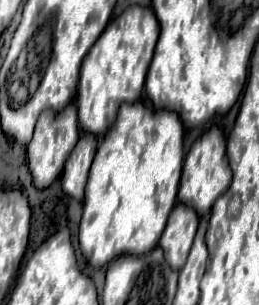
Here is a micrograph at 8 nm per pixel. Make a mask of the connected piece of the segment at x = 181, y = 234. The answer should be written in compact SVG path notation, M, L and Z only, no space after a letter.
M177 203L175 209L171 211L171 217L165 225L163 237L159 241L171 269L179 271L185 265L197 225L199 225L199 215L191 207Z

